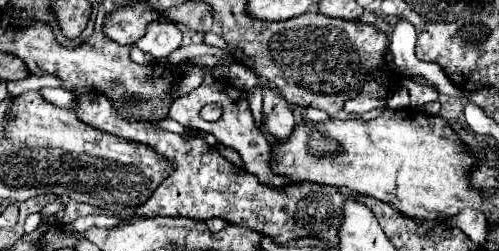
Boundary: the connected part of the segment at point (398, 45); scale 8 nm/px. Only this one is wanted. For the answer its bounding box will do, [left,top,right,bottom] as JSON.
[386,20,462,96]

